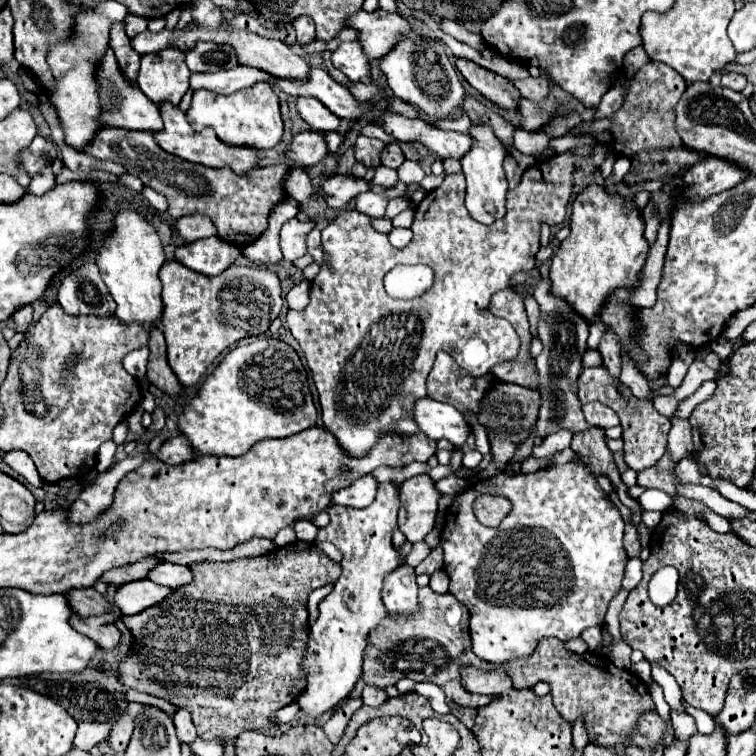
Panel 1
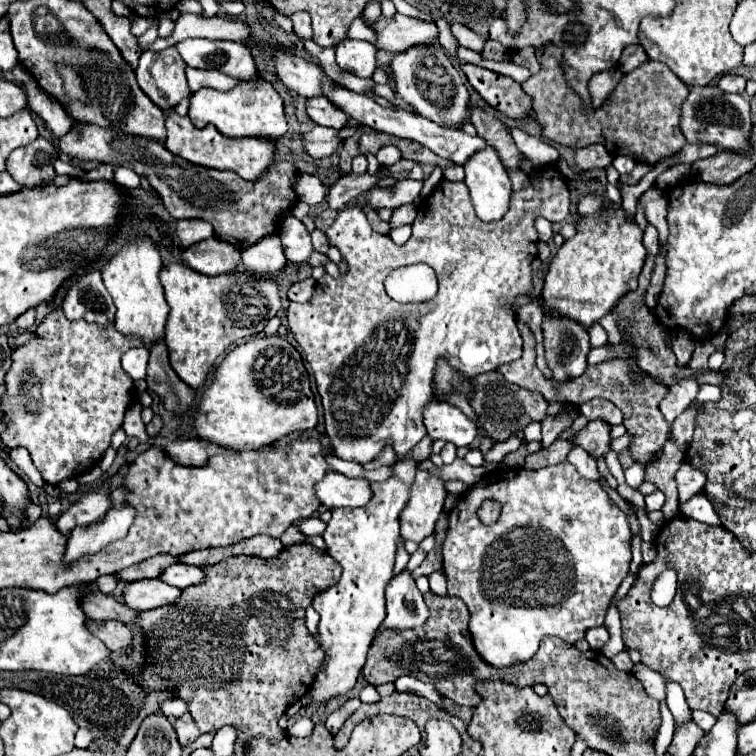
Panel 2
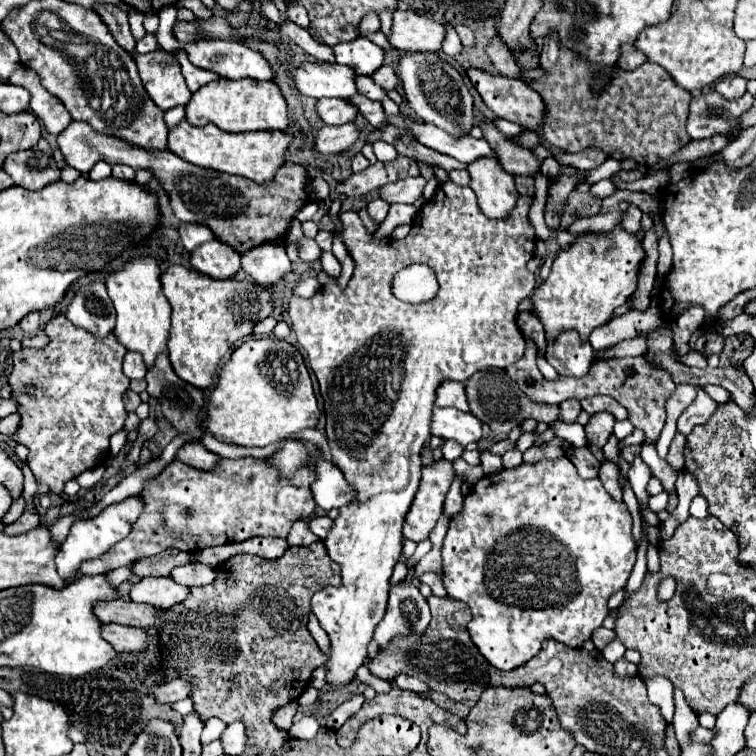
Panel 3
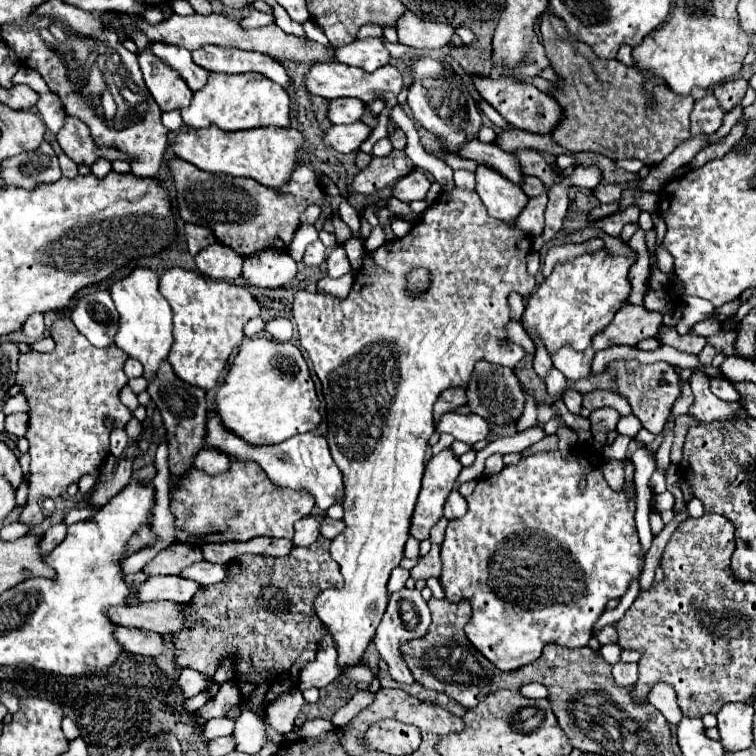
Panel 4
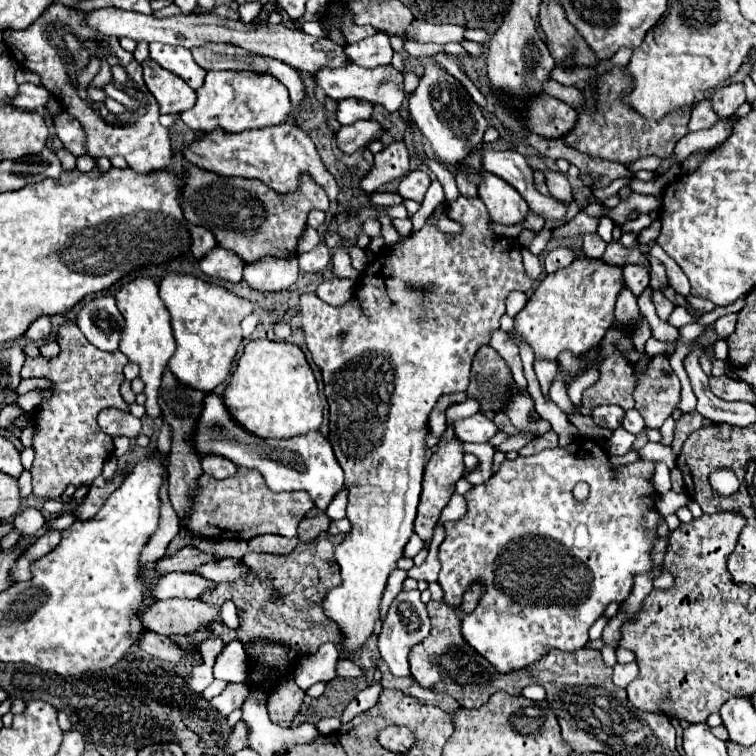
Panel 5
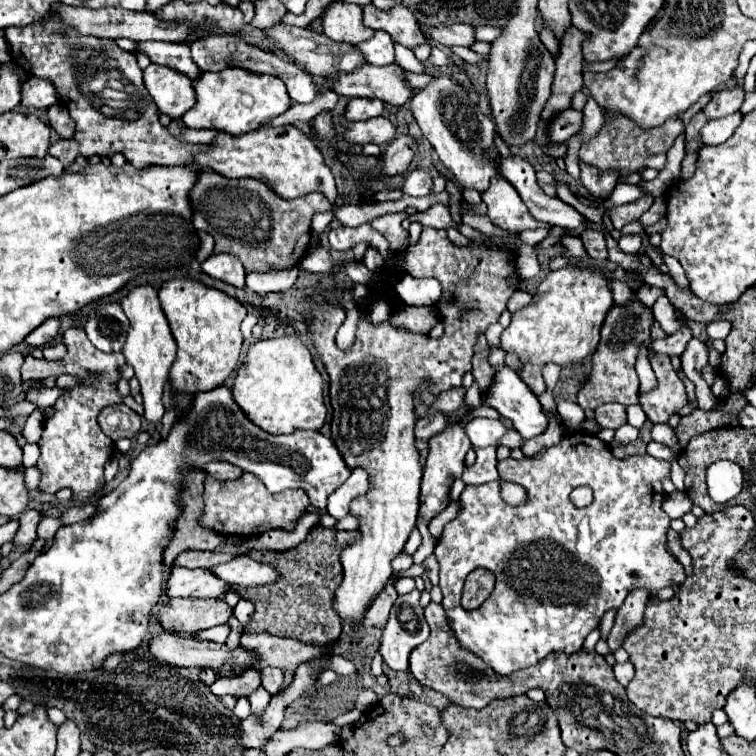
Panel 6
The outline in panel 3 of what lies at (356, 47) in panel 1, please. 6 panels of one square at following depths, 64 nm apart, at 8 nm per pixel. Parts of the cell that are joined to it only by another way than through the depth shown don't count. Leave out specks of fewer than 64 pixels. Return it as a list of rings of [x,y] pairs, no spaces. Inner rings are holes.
[[[362,36],[333,46],[332,50],[338,64],[352,68],[360,76],[372,76],[372,72],[384,64],[384,50]]]

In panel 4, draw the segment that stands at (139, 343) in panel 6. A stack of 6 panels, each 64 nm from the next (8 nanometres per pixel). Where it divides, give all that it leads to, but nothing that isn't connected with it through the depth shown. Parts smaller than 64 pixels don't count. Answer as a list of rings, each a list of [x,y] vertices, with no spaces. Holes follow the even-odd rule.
[[[134,268],[134,272],[110,286],[110,296],[120,314],[114,342],[128,356],[138,358],[144,366],[144,378],[152,380],[156,368],[168,356],[172,346],[172,312],[168,300],[158,292],[158,274],[150,268]]]

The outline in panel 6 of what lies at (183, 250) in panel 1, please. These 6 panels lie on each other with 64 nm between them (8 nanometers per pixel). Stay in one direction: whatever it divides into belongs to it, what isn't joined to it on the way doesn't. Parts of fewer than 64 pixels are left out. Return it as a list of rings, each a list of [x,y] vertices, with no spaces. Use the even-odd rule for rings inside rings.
[[[212,254],[202,262],[202,270],[218,280],[224,280],[236,288],[244,288],[244,266],[240,264],[240,260],[232,254]]]

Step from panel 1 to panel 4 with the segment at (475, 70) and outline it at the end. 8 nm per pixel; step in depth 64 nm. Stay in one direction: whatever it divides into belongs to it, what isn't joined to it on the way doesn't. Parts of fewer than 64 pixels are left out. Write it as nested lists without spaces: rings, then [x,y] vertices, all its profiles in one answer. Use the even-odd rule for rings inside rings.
[[[472,74],[474,86],[480,92],[480,96],[496,110],[500,112],[514,128],[528,130],[534,134],[548,134],[552,130],[552,124],[556,124],[556,116],[560,116],[560,108],[552,104],[552,98],[544,92],[540,92],[536,86],[530,86],[526,82],[514,80],[514,78],[490,78],[490,76],[480,76]]]

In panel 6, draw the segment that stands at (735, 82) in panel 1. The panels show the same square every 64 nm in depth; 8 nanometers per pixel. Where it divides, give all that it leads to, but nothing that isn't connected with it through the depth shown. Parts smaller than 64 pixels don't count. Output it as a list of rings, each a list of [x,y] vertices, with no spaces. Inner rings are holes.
[[[728,88],[728,90],[718,90],[712,94],[712,100],[706,104],[704,112],[708,112],[708,118],[724,118],[728,114],[734,114],[740,110],[740,104],[744,100],[744,90],[742,88]]]

